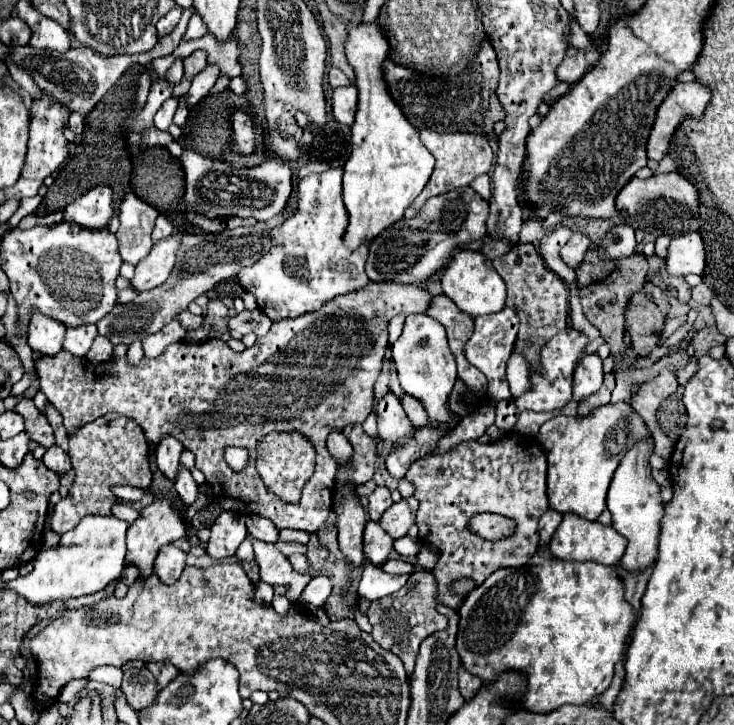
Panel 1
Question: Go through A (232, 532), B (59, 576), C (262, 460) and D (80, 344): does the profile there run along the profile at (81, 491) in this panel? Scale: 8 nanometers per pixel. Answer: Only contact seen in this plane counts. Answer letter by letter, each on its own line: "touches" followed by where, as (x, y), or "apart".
A: apart
B: touches (83, 517)
C: apart
D: apart

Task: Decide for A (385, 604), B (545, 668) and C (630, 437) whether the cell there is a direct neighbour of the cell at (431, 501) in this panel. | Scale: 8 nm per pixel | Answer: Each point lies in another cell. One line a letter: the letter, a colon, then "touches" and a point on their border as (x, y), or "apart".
A: touches (436, 587)
B: touches (501, 568)
C: touches (546, 470)

